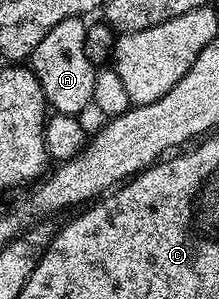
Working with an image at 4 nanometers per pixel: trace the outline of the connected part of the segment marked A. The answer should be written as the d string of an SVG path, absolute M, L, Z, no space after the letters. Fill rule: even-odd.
M83 17L61 19L57 27L53 27L37 43L29 58L29 68L34 71L35 78L41 83L41 91L45 95L48 106L56 113L82 114L82 109L92 104L94 99L94 81L97 66L89 63L89 55L85 55L85 31L88 22Z

